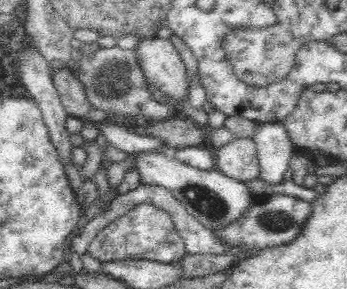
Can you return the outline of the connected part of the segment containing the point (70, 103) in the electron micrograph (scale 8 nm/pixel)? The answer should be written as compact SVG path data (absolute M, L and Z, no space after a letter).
M53 68L52 81L56 91L60 95L61 103L66 109L68 116L86 118L93 110L84 95L82 84L77 80L74 73L66 68Z

